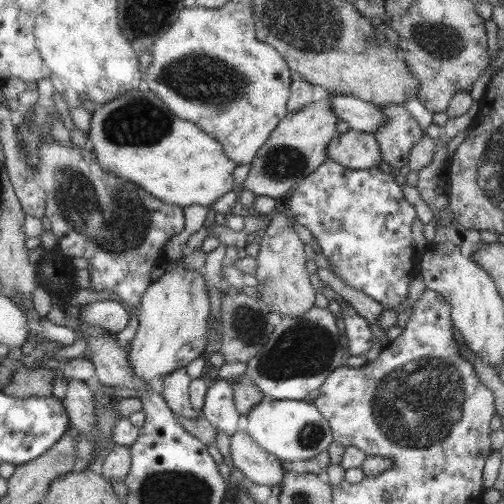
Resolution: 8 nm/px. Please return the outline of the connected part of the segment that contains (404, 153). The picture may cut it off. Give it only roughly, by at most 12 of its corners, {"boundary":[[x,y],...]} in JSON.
{"boundary":[[402,104],[380,106],[384,124],[374,133],[384,162],[409,163],[424,133]]}

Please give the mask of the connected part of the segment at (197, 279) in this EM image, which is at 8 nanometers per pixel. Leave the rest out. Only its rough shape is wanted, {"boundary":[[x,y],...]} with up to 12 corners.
{"boundary":[[173,267],[142,294],[128,355],[148,383],[202,357],[210,300]]}

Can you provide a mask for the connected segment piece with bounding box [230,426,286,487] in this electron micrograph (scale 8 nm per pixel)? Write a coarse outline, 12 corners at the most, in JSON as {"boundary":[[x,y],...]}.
{"boundary":[[243,426],[230,456],[249,483],[274,487],[286,471]]}

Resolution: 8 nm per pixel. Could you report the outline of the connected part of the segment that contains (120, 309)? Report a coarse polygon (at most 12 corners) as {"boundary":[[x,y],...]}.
{"boundary":[[118,301],[82,306],[78,319],[117,334],[130,322]]}

